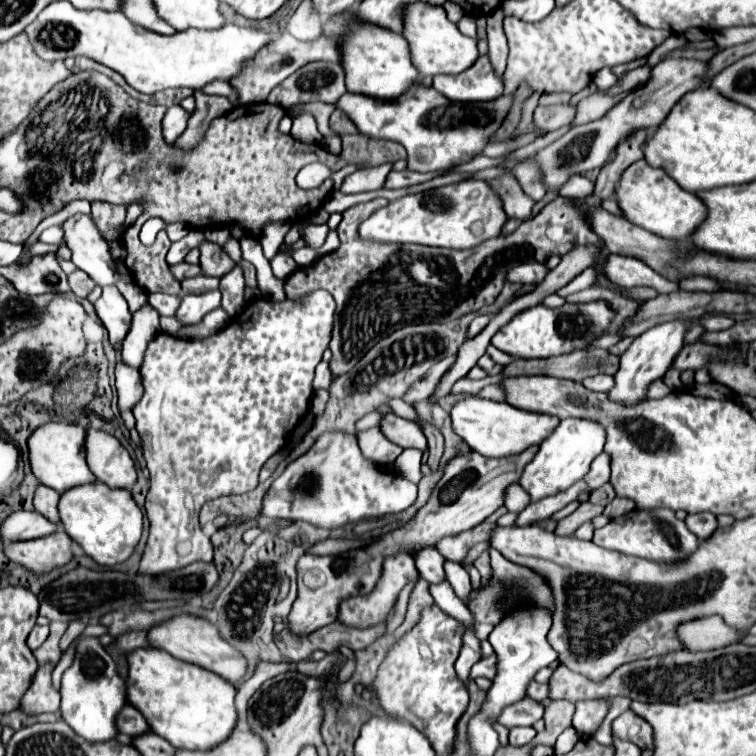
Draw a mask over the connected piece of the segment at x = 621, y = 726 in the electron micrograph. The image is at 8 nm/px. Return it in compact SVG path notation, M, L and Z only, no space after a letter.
M630 710L620 714L612 722L612 736L620 738L620 740L630 740L642 750L652 750L654 748L652 726L646 720L642 720L640 716L636 716L634 712L630 712Z

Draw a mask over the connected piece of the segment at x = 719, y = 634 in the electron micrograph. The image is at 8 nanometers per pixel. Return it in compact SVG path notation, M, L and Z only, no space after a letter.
M706 616L678 626L678 640L688 652L704 652L730 646L738 640L738 630L728 626L722 616Z

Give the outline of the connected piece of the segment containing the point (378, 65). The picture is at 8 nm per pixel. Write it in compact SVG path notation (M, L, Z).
M360 28L360 32L356 32L356 36L352 36L352 40L348 40L348 52L344 52L342 66L346 70L348 92L372 96L378 100L396 100L402 94L406 94L414 84L422 82L422 74L418 72L418 68L412 62L410 48L408 48L408 42L404 40L404 36L396 36L396 32L388 32L386 28Z

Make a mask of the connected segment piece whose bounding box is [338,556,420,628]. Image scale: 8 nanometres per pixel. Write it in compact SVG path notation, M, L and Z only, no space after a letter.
M392 556L392 560L384 564L384 576L380 578L380 584L376 584L376 588L370 594L354 596L352 600L344 600L344 604L340 604L340 622L356 628L376 624L392 612L398 592L410 580L418 578L420 574L412 558Z

